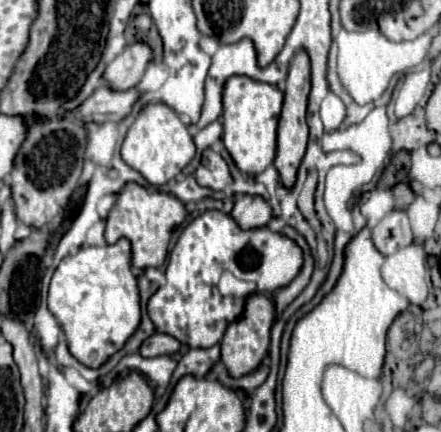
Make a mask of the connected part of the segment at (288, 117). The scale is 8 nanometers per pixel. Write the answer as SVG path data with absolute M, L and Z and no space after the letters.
M298 52L290 62L290 72L288 72L288 78L284 84L284 102L282 102L282 112L280 112L280 120L278 120L278 148L276 148L276 158L274 158L274 166L278 170L278 176L280 176L280 182L284 188L294 186L298 166L300 166L302 156L306 152L308 92L310 92L310 60L308 60L306 52Z

